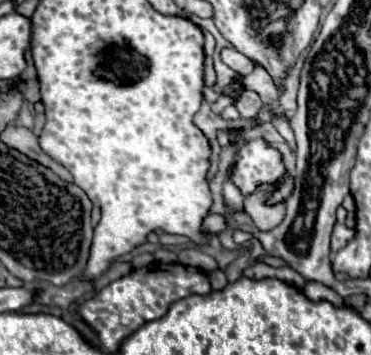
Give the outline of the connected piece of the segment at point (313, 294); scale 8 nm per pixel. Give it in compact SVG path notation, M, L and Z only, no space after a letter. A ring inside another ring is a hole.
M308 282L302 292L304 292L304 296L306 296L308 300L312 300L312 302L322 302L322 300L326 300L326 302L334 304L336 308L342 308L342 306L344 306L344 300L342 300L340 294L336 294L332 288L328 288L328 286L324 286L324 284L318 284L318 282Z

